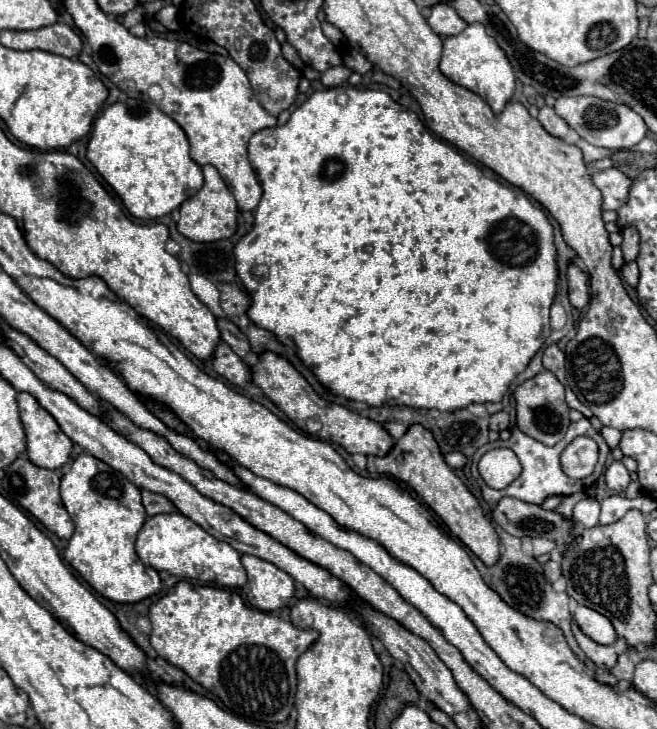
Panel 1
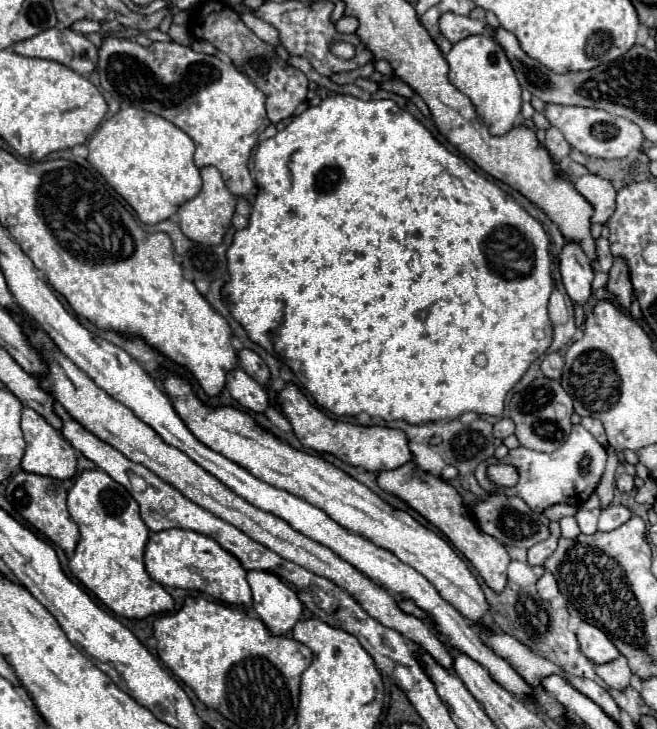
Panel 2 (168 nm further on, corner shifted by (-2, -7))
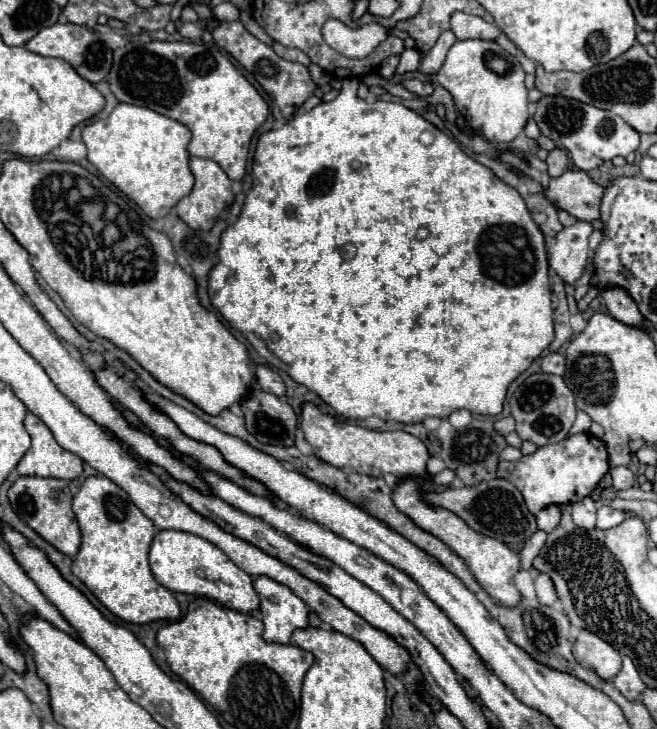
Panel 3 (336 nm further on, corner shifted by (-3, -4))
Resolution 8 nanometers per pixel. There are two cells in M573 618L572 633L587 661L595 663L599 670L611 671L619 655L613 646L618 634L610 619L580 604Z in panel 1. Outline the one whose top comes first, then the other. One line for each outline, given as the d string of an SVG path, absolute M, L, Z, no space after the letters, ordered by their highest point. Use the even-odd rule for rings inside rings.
M578 604L573 618L582 632L600 645L613 645L617 640L618 634L608 617L601 615L598 611Z
M575 620L572 621L572 633L576 637L580 649L585 654L587 661L595 663L599 670L611 671L615 667L615 664L618 659L618 654L613 645L600 645L587 637L582 629L575 623Z

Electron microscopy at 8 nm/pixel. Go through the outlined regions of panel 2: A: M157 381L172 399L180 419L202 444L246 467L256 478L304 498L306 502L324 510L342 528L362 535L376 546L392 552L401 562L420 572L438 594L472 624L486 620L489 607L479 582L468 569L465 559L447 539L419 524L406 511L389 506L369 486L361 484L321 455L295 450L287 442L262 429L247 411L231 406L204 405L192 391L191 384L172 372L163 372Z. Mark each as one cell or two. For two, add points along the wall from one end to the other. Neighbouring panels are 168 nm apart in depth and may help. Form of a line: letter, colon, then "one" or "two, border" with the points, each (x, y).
A: one

